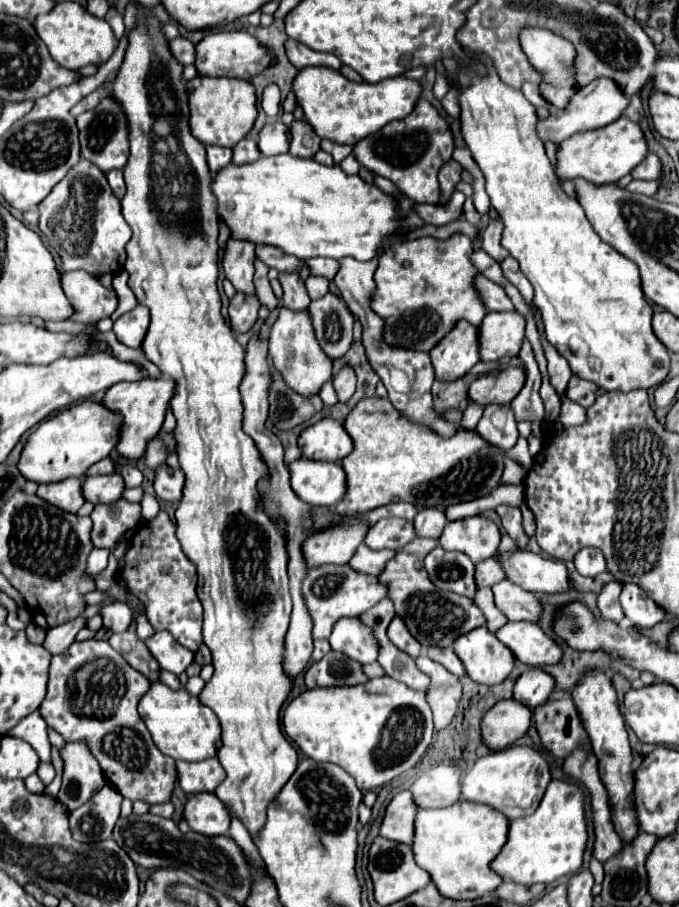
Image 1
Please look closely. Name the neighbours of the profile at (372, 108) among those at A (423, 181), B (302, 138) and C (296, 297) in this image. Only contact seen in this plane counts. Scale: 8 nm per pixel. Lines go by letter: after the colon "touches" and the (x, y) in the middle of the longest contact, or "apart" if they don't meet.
A: touches (387, 123)
B: touches (312, 128)
C: apart

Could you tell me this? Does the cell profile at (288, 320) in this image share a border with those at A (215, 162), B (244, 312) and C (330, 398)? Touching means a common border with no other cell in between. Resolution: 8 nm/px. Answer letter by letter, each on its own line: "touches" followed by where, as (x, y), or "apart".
A: apart
B: apart
C: touches (323, 385)

